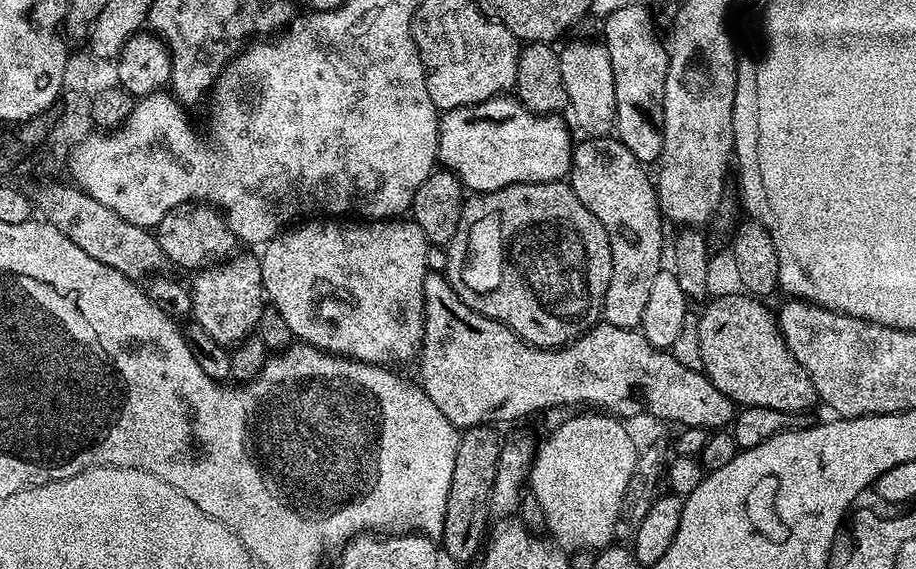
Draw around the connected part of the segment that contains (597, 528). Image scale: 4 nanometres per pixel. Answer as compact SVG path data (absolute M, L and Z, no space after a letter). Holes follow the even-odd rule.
M588 414L592 416L573 415L564 425L547 433L545 444L536 449L536 458L532 461L530 473L530 492L536 495L536 504L540 507L543 523L561 548L594 548L601 550L613 543L616 524L619 523L619 512L627 484L634 480L634 468L638 457L638 448L632 436L623 428L617 417L607 414ZM552 516L572 516L568 524L576 524L572 532L560 532L556 524L560 520L552 520Z

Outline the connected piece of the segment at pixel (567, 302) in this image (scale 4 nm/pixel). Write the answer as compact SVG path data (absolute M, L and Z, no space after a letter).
M555 180L545 184L511 184L502 190L469 195L465 199L464 209L458 218L458 230L452 241L446 246L446 251L448 254L446 275L450 286L454 286L454 290L462 298L462 302L466 302L466 306L478 310L478 314L502 322L511 332L518 334L518 338L522 338L527 344L534 345L535 348L562 348L566 344L571 344L573 340L587 332L589 328L593 328L595 324L601 323L606 290L610 286L612 277L610 238L606 234L602 222L598 222L598 218L594 218L594 214L590 214L590 210L586 210L586 206L582 206L582 202L578 202L578 194L574 194L571 183Z

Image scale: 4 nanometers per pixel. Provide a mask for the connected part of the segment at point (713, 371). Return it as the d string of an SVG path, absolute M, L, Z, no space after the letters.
M747 294L739 295L720 296L705 312L699 313L698 342L702 342L704 375L737 406L745 408L762 406L770 410L782 410L797 414L807 413L809 411L807 408L818 404L816 387L814 382L810 382L810 374L806 374L806 370L796 361L794 354L790 354L773 309L771 312L764 305L767 303L763 299Z

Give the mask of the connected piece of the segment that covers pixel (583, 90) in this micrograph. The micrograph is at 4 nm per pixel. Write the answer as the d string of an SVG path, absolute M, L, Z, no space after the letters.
M578 40L560 51L559 65L566 86L570 112L586 136L609 135L615 127L617 96L614 94L614 74L608 48L602 42Z

